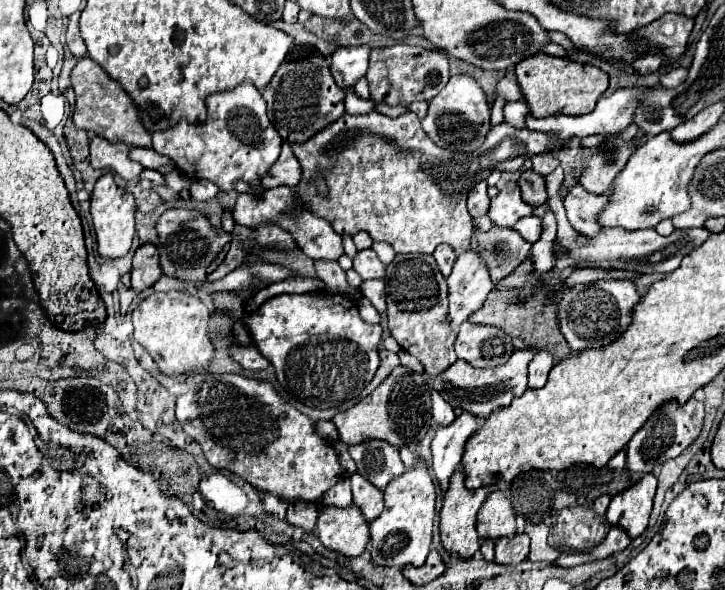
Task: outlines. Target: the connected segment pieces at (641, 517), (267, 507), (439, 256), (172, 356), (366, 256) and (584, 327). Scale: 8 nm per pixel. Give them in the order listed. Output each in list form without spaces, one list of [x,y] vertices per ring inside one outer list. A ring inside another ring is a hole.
[[[646,474],[632,488],[624,490],[622,494],[616,494],[606,512],[608,524],[626,530],[626,534],[632,540],[638,538],[648,526],[654,504],[654,492],[656,492],[656,478],[652,474]]]
[[[260,494],[262,502],[264,502],[264,512],[278,518],[278,520],[284,520],[286,516],[286,508],[288,508],[288,502],[276,498],[274,494]]]
[[[440,244],[434,252],[434,258],[438,262],[438,268],[444,276],[450,276],[450,270],[454,266],[454,260],[456,260],[456,252],[448,246],[448,244]]]
[[[182,290],[168,292],[152,292],[142,300],[142,304],[134,310],[134,338],[142,344],[154,362],[160,366],[162,374],[178,376],[192,372],[194,368],[206,366],[214,356],[214,346],[208,338],[208,322],[212,312],[208,306],[196,296]]]
[[[360,250],[358,256],[354,258],[354,270],[362,276],[362,280],[370,280],[370,278],[384,278],[386,268],[380,262],[380,258],[376,256],[374,250]]]
[[[596,280],[568,288],[558,302],[558,324],[572,350],[600,348],[614,342],[632,322],[632,308],[640,302],[640,294],[632,280]]]

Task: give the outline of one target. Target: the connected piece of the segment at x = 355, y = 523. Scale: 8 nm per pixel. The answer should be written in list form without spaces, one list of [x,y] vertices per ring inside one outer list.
[[[356,506],[320,510],[316,536],[326,548],[344,556],[360,556],[368,546],[368,522]]]

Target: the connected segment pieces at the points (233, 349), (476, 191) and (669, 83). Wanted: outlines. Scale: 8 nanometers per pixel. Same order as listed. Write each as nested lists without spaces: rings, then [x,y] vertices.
[[[232,344],[232,346],[230,346],[230,356],[232,356],[242,368],[246,368],[246,370],[262,370],[262,368],[268,368],[268,366],[270,366],[268,358],[264,358],[264,356],[262,356],[256,348],[252,348],[252,346],[244,348],[244,346]]]
[[[484,180],[478,182],[472,188],[472,192],[468,196],[468,212],[470,212],[470,216],[482,216],[482,214],[486,214],[488,204],[490,204],[490,198],[486,194],[486,188],[488,188],[488,184]]]
[[[676,68],[676,70],[670,70],[670,72],[662,74],[660,84],[662,84],[664,88],[676,88],[676,86],[680,86],[680,84],[686,80],[686,74],[688,74],[688,70],[686,70],[686,68]]]

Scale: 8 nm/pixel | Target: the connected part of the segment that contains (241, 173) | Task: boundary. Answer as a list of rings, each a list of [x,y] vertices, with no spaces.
[[[242,82],[236,90],[224,94],[210,94],[204,126],[178,122],[164,134],[152,134],[152,142],[154,150],[170,156],[190,180],[210,180],[220,192],[234,190],[236,178],[256,186],[258,176],[270,170],[282,148],[282,138],[268,120],[266,102],[252,82]]]

